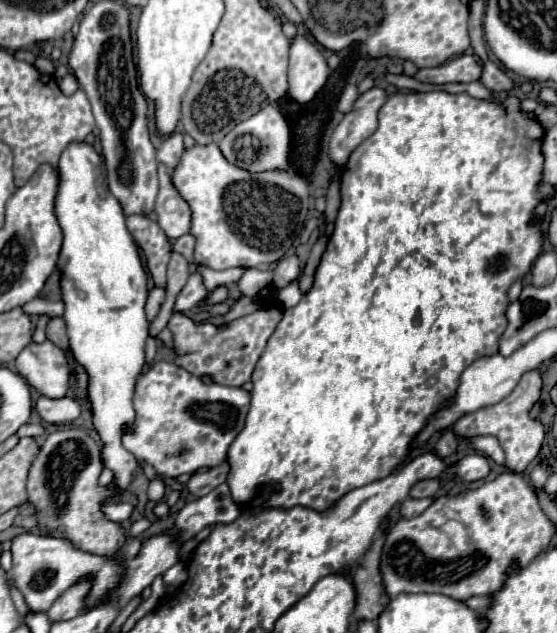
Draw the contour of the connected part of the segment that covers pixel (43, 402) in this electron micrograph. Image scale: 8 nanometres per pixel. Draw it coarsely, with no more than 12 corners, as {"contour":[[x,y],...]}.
{"contour":[[40,396],[36,412],[48,424],[74,422],[76,398]]}

